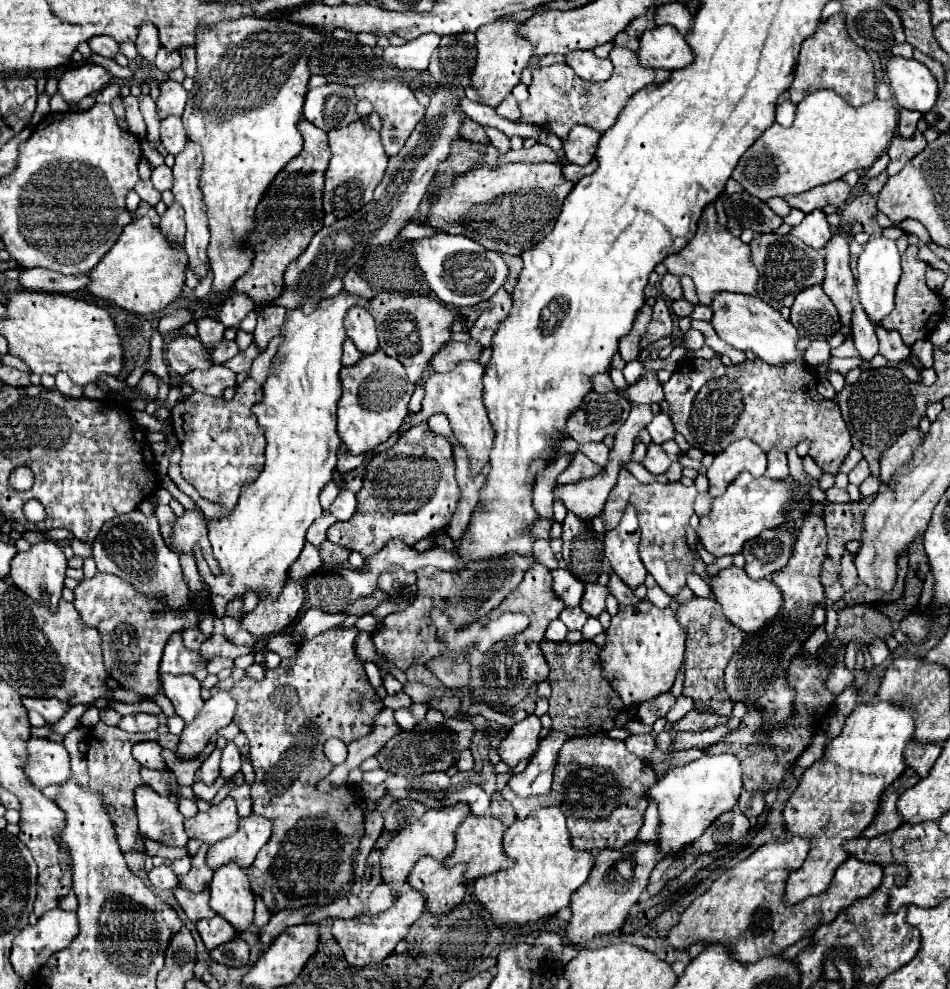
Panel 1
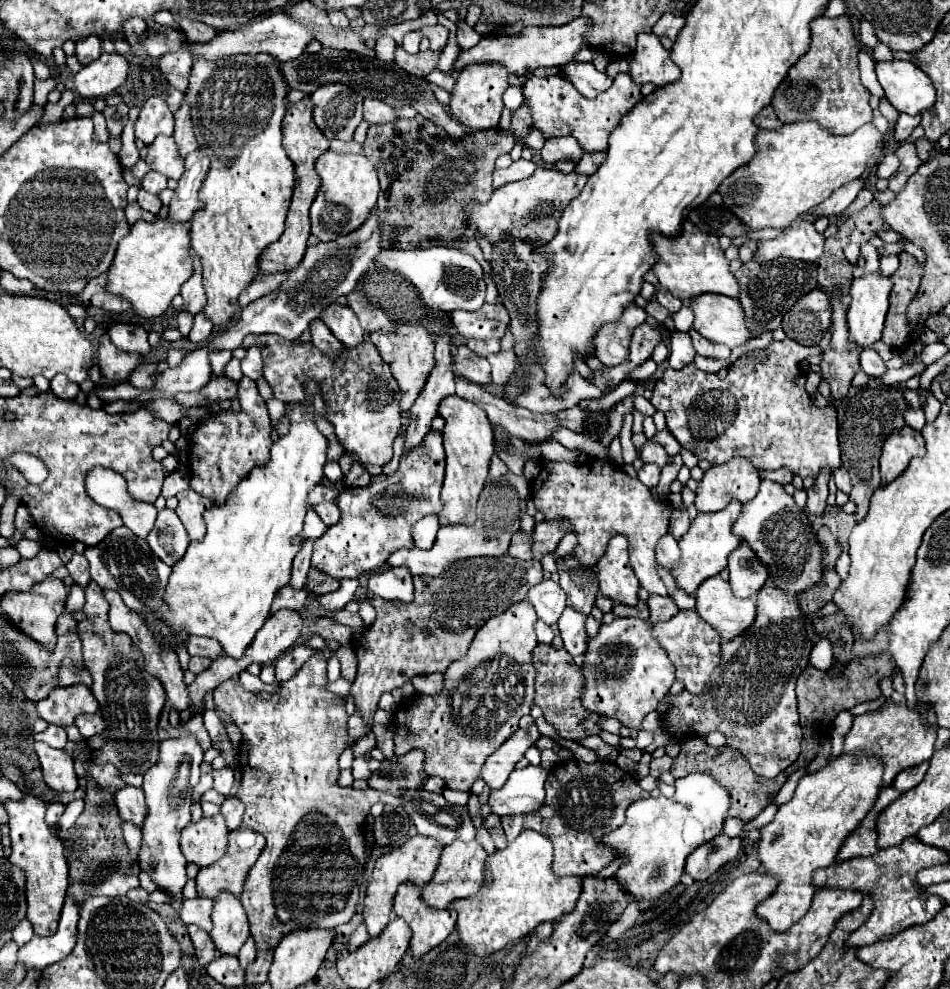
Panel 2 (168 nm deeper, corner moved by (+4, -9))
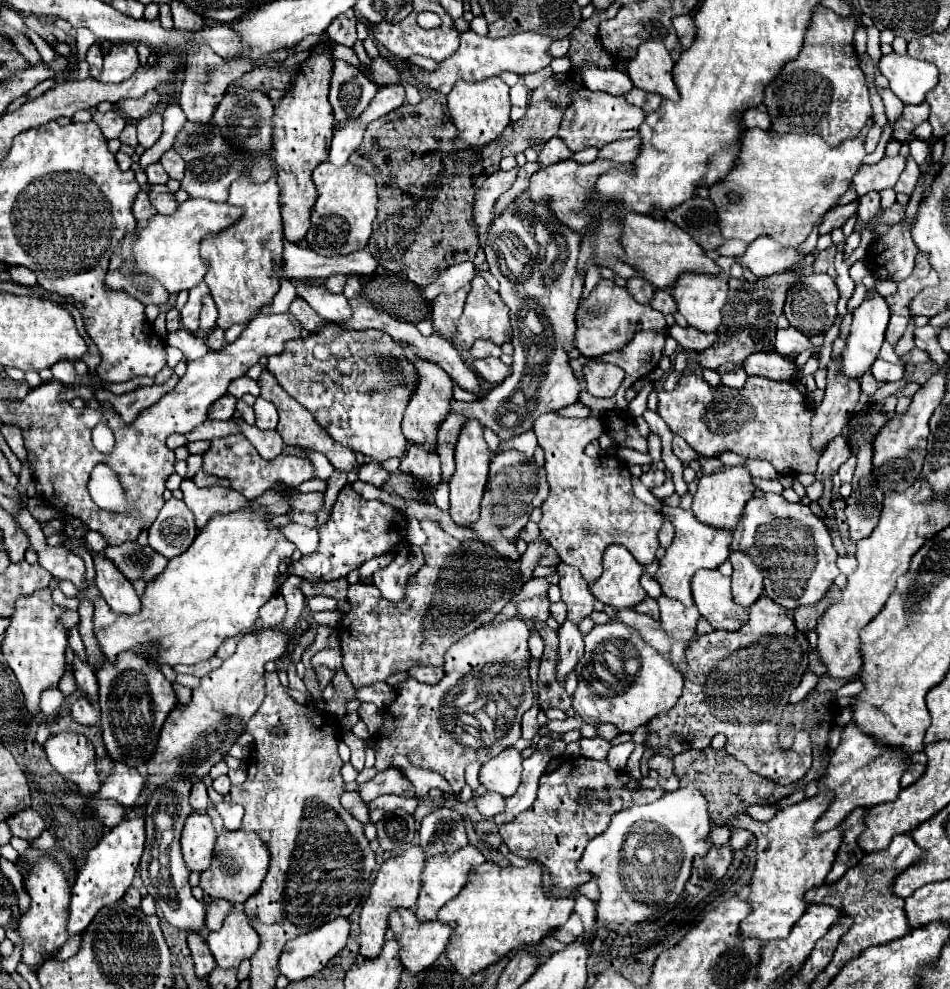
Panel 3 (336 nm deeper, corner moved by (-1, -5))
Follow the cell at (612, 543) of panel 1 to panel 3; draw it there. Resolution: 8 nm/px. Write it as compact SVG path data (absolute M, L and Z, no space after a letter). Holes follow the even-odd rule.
M610 545L604 551L604 573L590 585L590 593L614 609L634 607L646 599L640 585L644 567L622 545Z

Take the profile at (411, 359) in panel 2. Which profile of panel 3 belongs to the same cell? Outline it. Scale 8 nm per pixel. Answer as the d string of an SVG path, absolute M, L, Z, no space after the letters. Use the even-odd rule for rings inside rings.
M406 347L406 353L414 361L414 365L418 369L418 375L420 375L420 381L418 381L418 387L416 387L416 391L414 391L408 407L406 407L404 421L402 421L402 431L404 431L404 437L410 443L422 445L426 451L434 453L436 451L436 441L438 441L438 427L448 417L450 405L454 401L452 381L450 381L448 373L442 371L436 363L426 363L426 361L420 361L418 357L414 357L414 353L410 351L410 347Z

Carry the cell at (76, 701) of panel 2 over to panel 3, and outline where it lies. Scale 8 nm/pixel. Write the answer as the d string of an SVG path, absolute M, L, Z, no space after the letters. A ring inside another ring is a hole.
M74 655L74 661L72 661L72 669L74 669L74 677L76 677L76 685L80 689L86 691L86 699L96 705L98 701L98 681L96 681L96 675L94 675L94 669L82 661L78 655Z

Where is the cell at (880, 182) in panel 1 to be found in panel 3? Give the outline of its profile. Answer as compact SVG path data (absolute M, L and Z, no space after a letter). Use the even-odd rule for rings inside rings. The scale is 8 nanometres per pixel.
M858 201L848 203L848 205L836 205L836 207L832 207L832 209L822 217L822 223L820 223L820 227L818 227L818 233L820 233L820 235L826 235L826 233L830 233L832 229L842 227L856 211L858 211Z

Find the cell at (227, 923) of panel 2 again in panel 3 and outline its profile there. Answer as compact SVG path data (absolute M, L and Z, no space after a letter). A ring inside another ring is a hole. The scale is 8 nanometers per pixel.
M236 907L224 919L222 929L206 937L206 943L218 967L230 969L230 967L238 967L244 959L250 959L258 951L260 937L250 927L246 913Z

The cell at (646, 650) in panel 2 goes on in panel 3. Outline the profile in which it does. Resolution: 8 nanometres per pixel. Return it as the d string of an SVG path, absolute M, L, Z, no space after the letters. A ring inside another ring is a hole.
M610 621L606 625L594 625L592 631L588 635L584 635L584 649L586 651L576 665L578 687L572 697L572 707L574 707L576 715L580 715L590 725L612 723L618 729L618 733L634 733L640 725L646 725L652 717L670 711L670 707L682 695L684 679L682 679L680 671L676 671L666 657L662 657L656 649L652 649L648 643L644 643L642 637L624 623Z

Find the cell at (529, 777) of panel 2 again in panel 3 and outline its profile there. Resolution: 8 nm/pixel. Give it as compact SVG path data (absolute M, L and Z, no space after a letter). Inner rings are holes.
M492 791L478 795L474 799L476 799L476 809L484 819L494 819L496 813L502 813L504 803L506 803L506 799L498 797L498 793L492 793Z

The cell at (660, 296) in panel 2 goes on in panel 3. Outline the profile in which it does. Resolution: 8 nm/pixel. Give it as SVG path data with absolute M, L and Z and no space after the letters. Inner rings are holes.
M656 289L652 301L650 301L650 307L652 309L658 309L662 315L668 315L668 313L676 313L678 307L674 303L674 299L670 297L670 291L668 289Z

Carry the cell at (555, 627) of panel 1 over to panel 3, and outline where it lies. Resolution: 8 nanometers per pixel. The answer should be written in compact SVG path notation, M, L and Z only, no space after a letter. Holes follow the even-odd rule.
M546 595L520 601L516 609L518 609L518 615L522 619L526 619L526 621L532 621L532 619L546 621L550 617L550 603L548 603L548 597Z

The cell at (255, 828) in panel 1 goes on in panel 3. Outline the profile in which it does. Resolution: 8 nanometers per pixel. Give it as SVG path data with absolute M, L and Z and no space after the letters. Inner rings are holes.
M222 831L218 835L212 865L200 873L200 887L204 891L204 901L210 903L214 899L226 899L234 905L244 903L248 897L258 893L266 869L268 869L268 847L262 843L262 839L256 833L246 831Z

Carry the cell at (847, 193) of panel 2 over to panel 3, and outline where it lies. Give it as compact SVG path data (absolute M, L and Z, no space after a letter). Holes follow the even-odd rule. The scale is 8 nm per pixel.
M900 155L894 159L884 157L876 165L862 165L854 177L854 187L856 187L858 195L894 187L904 167L906 167L906 157L900 157Z

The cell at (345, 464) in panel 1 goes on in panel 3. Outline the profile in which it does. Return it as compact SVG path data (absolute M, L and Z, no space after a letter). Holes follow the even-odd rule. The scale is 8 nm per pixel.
M376 461L362 465L360 471L358 471L358 475L360 475L360 481L372 483L376 487L382 487L384 481L388 481L388 477L390 477L390 473L380 463L376 463Z

